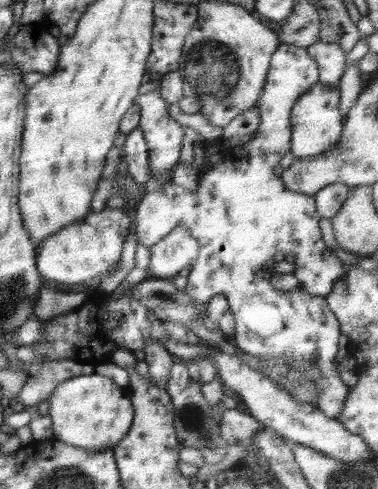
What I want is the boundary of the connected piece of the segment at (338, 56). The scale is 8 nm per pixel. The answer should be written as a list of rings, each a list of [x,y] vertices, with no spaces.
[[[316,40],[316,44],[306,48],[306,53],[312,56],[318,65],[320,84],[330,86],[330,88],[339,88],[340,79],[346,68],[346,52],[342,46]]]

